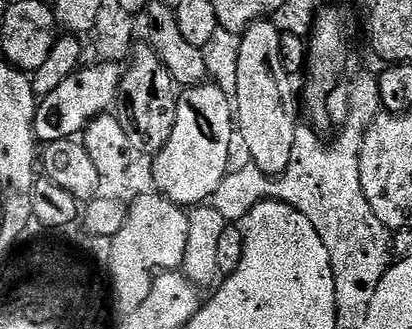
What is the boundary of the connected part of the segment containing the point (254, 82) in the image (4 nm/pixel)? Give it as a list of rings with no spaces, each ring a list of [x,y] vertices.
[[[274,20],[254,21],[238,38],[233,117],[237,122],[238,133],[249,149],[250,164],[260,169],[265,176],[278,179],[289,167],[289,158],[293,155],[293,139],[301,117],[295,106],[295,93],[291,90],[292,78],[282,66],[283,57],[279,53],[281,29],[271,21]]]

